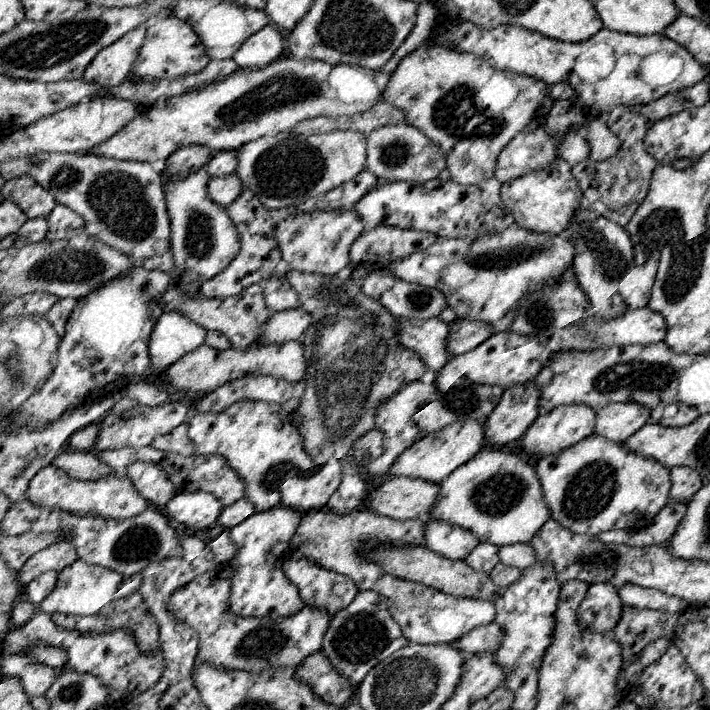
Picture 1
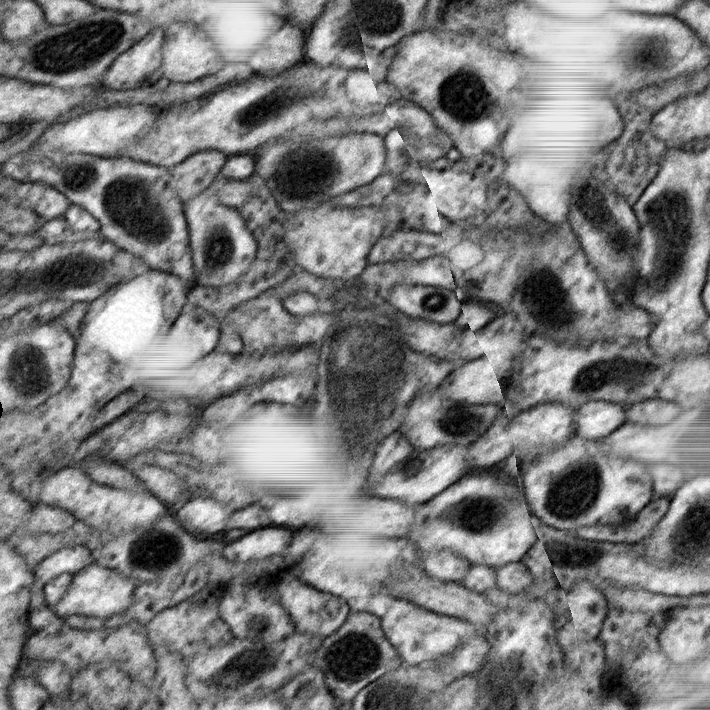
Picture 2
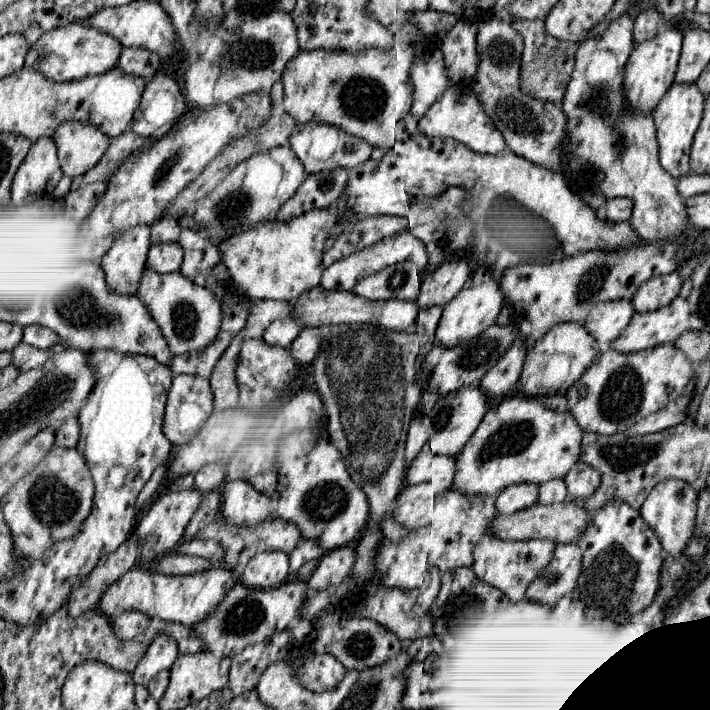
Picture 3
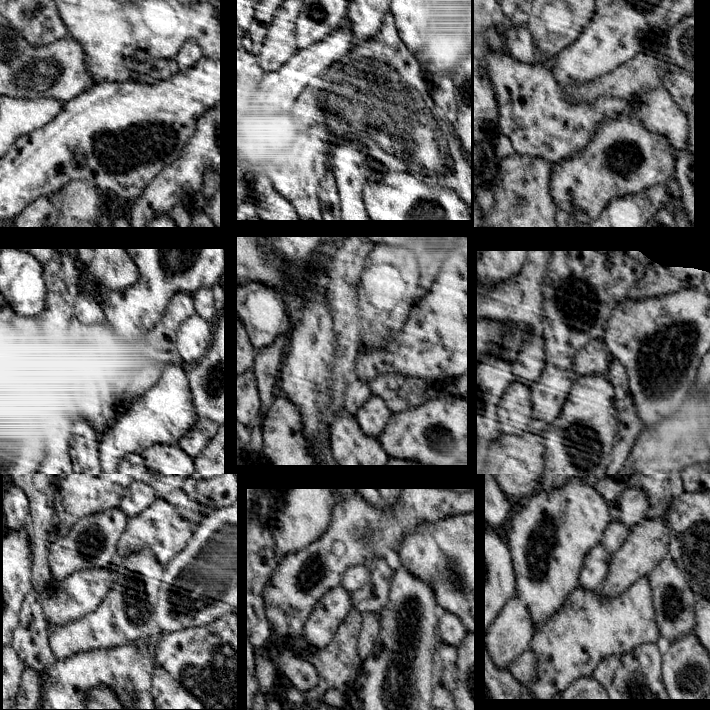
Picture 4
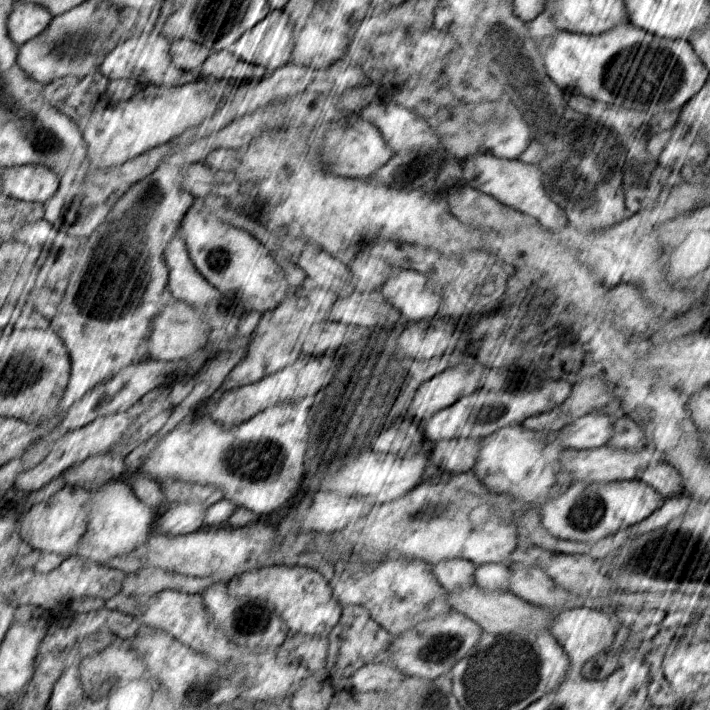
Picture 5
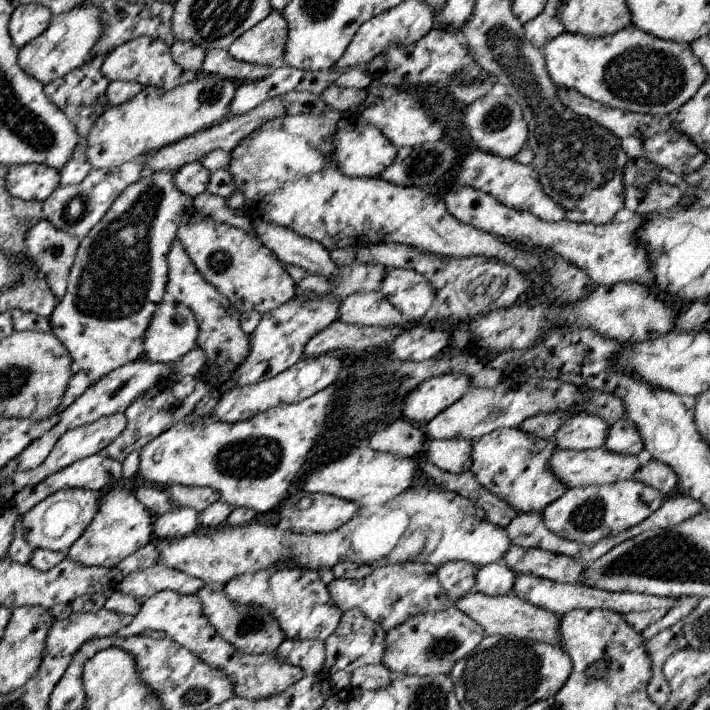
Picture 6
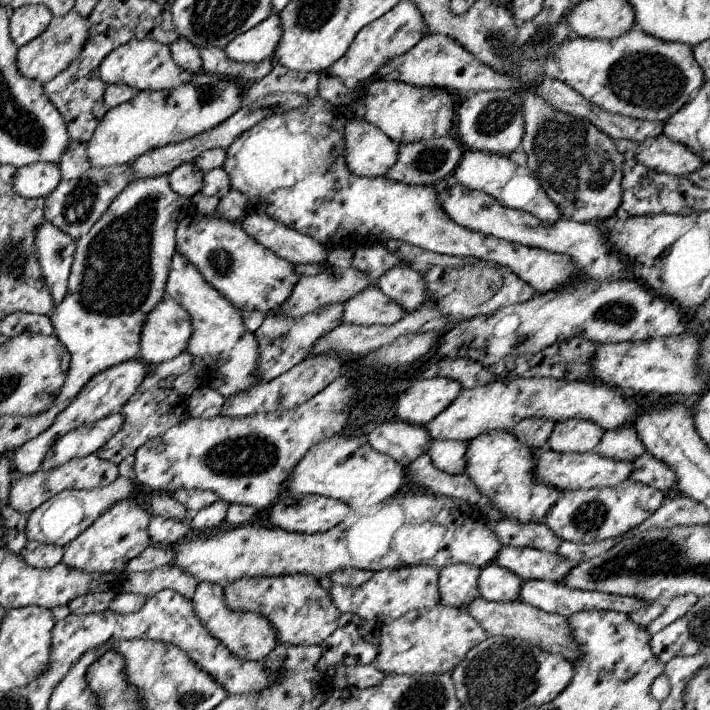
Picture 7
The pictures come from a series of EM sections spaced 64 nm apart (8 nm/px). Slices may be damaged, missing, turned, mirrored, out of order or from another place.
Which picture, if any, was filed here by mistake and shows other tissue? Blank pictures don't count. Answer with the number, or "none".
none

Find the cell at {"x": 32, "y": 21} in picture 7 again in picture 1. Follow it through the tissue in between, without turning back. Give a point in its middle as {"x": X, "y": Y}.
{"x": 0, "y": 15}

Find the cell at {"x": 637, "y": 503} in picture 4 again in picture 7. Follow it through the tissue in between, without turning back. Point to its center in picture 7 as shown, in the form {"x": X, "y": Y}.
{"x": 554, "y": 598}

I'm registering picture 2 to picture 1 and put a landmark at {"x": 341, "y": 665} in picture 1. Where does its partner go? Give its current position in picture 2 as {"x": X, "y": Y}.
{"x": 333, "y": 684}

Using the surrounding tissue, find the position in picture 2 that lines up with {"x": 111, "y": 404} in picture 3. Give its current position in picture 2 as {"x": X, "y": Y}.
{"x": 119, "y": 306}

